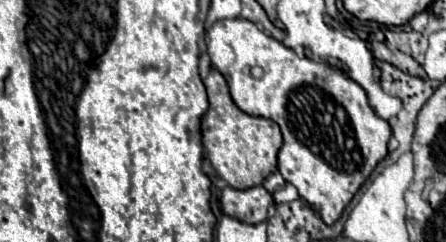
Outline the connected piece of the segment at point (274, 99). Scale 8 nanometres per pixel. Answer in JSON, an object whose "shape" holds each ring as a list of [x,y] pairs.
{"shape":[[[248,19],[216,21],[208,29],[208,55],[212,67],[226,79],[234,103],[244,113],[278,123],[284,135],[284,147],[278,153],[280,175],[298,189],[300,197],[312,205],[326,225],[334,225],[374,167],[388,157],[388,141],[392,137],[390,125],[368,105],[366,91],[324,63],[316,63],[306,57],[300,59],[292,49],[264,35]]]}

